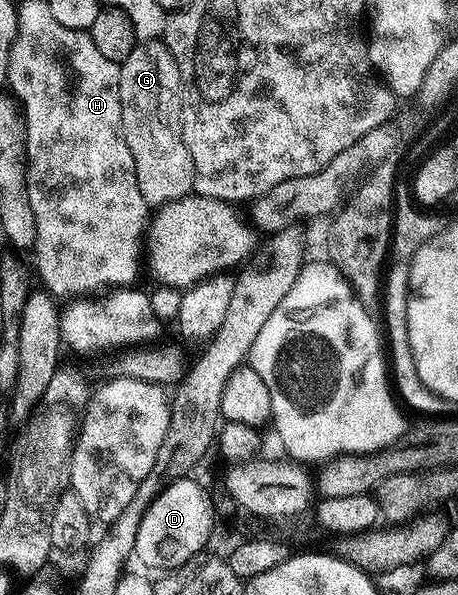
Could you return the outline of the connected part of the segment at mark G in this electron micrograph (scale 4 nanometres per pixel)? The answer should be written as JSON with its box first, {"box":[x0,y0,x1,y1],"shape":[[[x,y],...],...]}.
{"box":[120,40,194,208],"shape":[[[161,40],[152,42],[138,42],[134,50],[120,64],[120,108],[122,109],[122,135],[128,144],[128,152],[132,152],[132,160],[136,164],[136,184],[140,184],[140,196],[144,196],[147,207],[157,208],[180,200],[185,194],[191,193],[194,188],[194,165],[192,156],[188,156],[188,148],[184,144],[182,135],[182,81],[180,80],[180,68],[176,68],[176,60],[172,52],[168,52],[166,43]]]}

